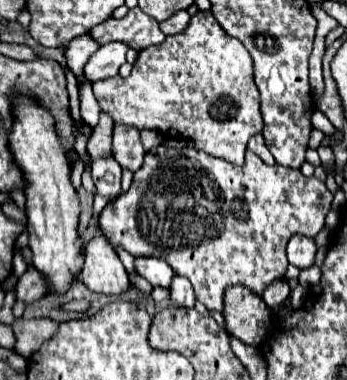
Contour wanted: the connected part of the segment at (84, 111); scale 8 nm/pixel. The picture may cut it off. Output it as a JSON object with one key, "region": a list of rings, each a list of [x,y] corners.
{"region":[[[83,76],[83,82],[79,84],[79,102],[81,102],[81,118],[85,120],[85,124],[89,126],[97,126],[99,122],[99,114],[101,114],[101,108],[97,106],[97,100],[91,92],[91,86],[93,82],[89,78]]]}

